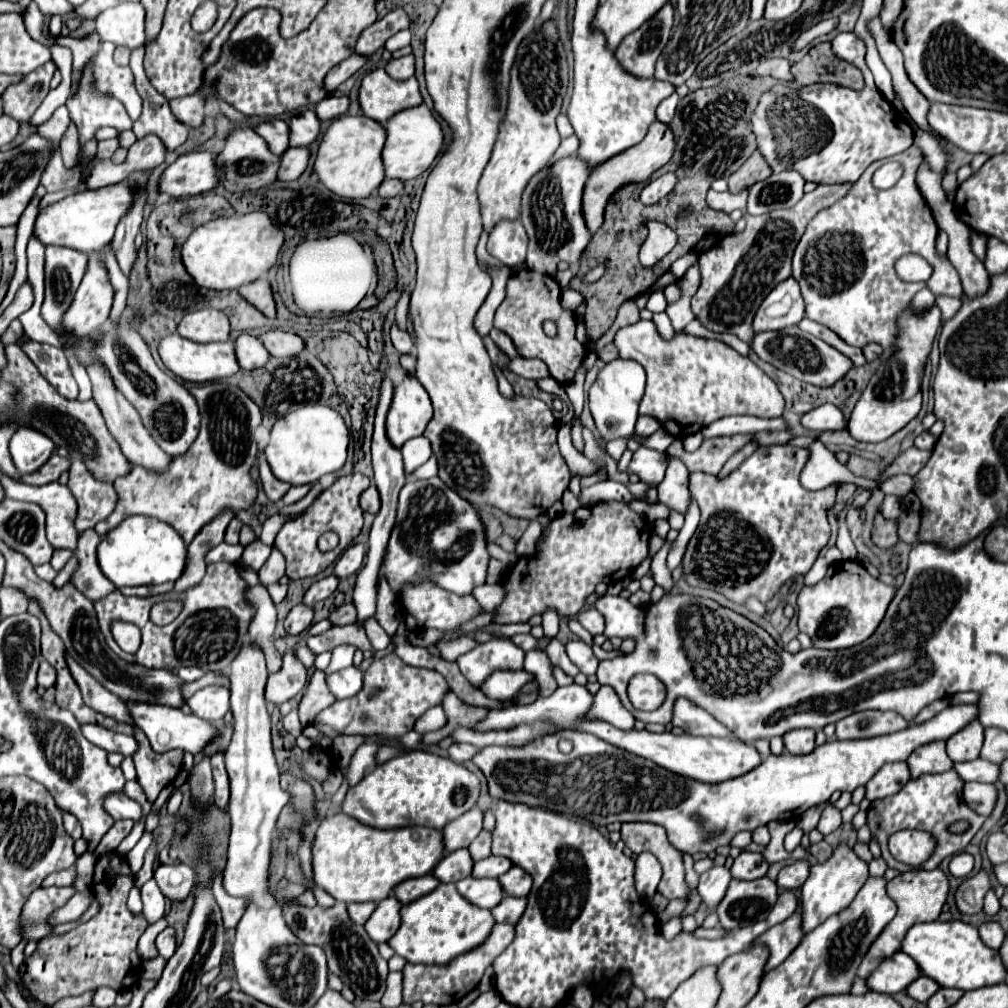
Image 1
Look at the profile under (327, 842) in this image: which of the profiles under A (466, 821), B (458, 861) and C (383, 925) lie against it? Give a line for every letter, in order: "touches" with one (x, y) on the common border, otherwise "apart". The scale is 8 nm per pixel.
A: touches (444, 841)
B: touches (438, 862)
C: touches (383, 899)

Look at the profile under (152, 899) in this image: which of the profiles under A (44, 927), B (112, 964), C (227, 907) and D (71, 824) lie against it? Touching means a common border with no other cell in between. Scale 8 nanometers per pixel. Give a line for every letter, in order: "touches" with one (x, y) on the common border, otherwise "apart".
A: apart
B: touches (144, 918)
C: apart
D: apart

